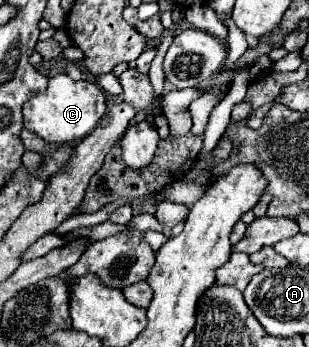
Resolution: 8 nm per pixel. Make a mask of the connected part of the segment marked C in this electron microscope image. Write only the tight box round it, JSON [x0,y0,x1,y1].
[23,74,105,144]

